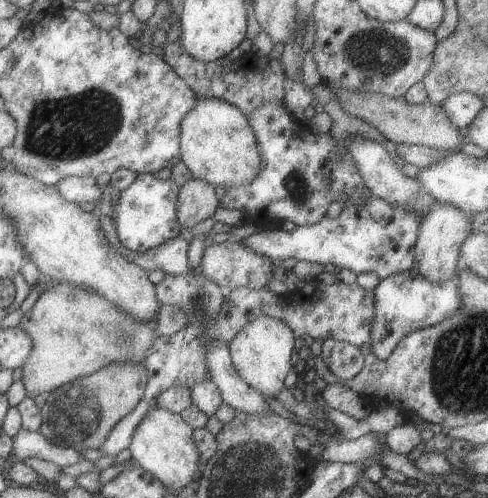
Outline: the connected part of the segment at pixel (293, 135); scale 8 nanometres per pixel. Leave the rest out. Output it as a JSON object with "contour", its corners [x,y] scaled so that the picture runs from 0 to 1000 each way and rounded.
{"contour":[[[572,201],[529,213],[506,237],[533,301],[529,351],[510,369],[463,380],[447,402],[453,416],[492,422],[500,448],[516,448],[529,460],[570,454],[580,446],[600,446],[605,456],[639,452],[666,434],[678,406],[727,412],[758,390],[709,293],[695,297],[674,265],[643,271],[621,249],[605,245],[582,209],[572,209]]]}

